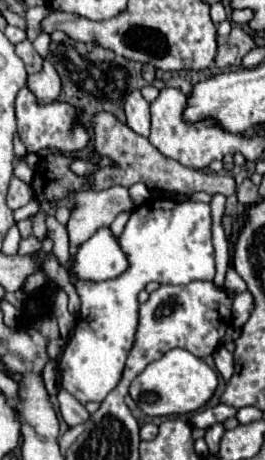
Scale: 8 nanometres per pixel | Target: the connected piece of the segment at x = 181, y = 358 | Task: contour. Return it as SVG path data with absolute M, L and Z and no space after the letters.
M171 349L161 359L149 363L145 371L131 381L129 395L145 415L183 415L203 407L215 393L217 383L217 373L203 359L197 359L185 349Z

